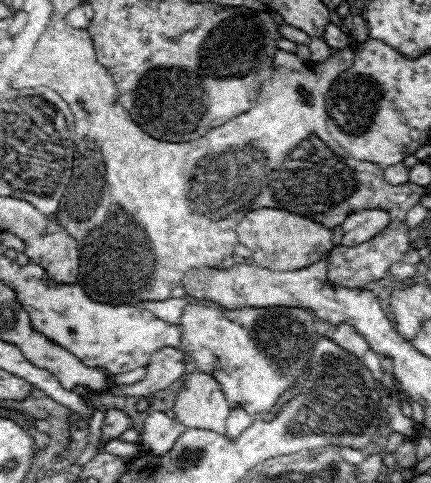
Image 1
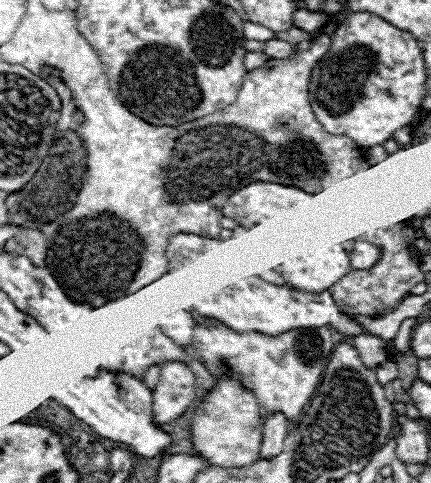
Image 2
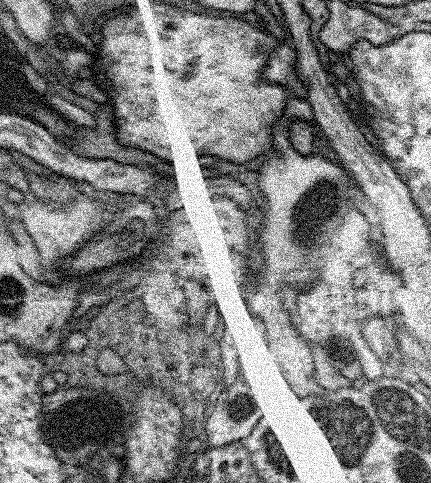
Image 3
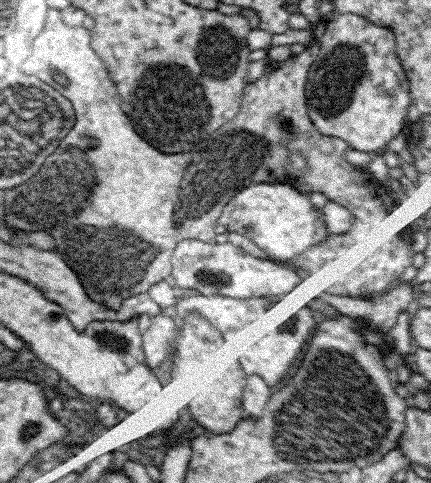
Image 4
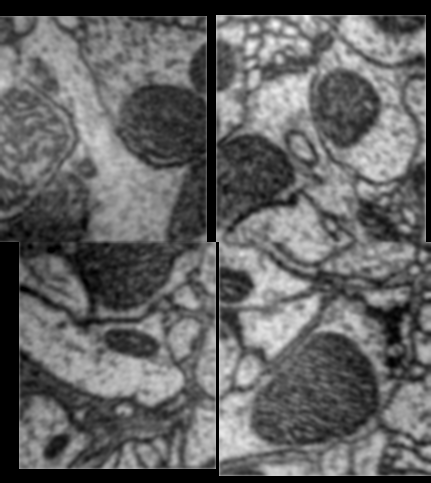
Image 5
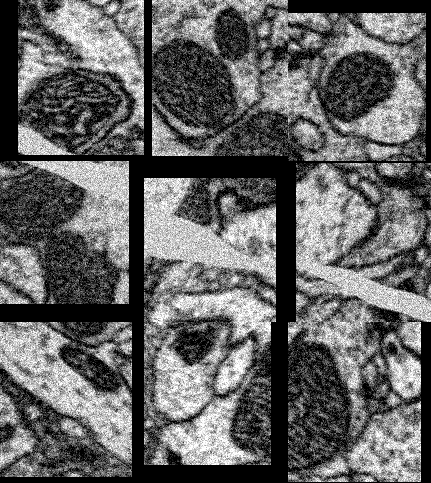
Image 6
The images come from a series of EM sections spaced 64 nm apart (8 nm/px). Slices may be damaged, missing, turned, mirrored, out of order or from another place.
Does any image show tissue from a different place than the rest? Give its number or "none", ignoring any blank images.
3

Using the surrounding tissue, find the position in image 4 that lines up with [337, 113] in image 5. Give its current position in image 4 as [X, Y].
[328, 87]

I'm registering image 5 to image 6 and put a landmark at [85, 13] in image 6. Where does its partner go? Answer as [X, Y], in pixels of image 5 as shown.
[54, 28]

